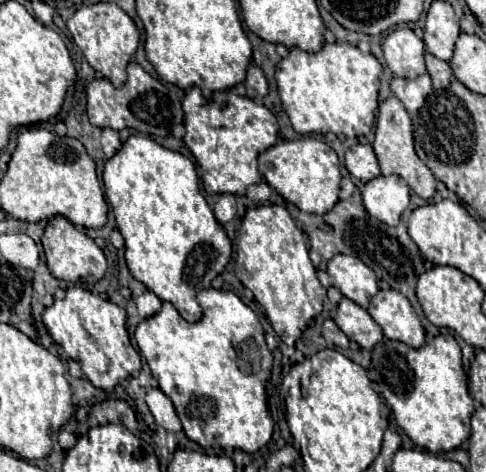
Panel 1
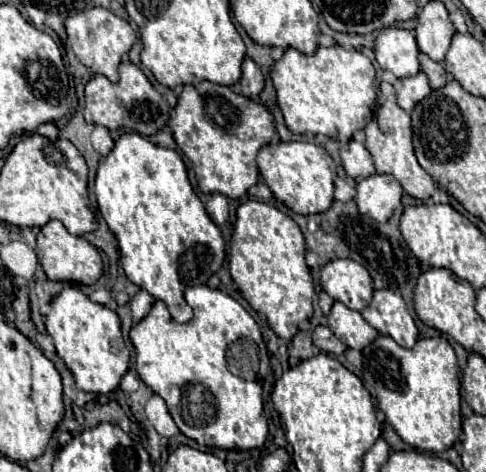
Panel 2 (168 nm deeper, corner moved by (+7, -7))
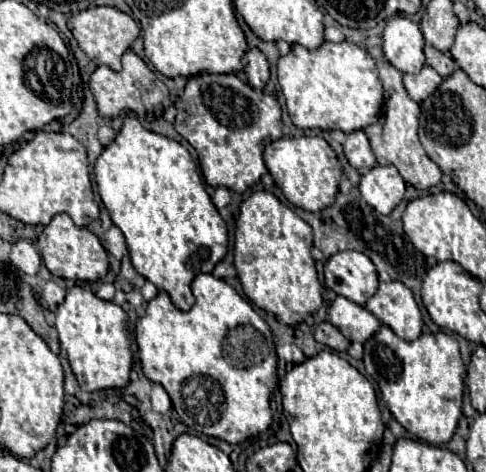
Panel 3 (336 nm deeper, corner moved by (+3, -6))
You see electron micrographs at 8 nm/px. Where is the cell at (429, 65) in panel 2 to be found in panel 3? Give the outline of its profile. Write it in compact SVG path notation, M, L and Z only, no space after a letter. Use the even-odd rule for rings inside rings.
M425 44L425 58L427 58L427 64L433 66L433 70L437 70L437 74L441 74L441 78L445 80L453 70L455 70L455 62L449 54L443 54L439 50L435 50L433 46Z

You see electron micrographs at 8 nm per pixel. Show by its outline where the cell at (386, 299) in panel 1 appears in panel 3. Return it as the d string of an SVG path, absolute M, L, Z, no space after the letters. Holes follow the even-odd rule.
M381 282L365 308L403 340L417 340L423 320L413 292L403 282Z

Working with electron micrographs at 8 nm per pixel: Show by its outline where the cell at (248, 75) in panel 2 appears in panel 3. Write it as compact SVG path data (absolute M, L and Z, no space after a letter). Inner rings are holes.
M251 48L245 54L245 74L247 74L247 82L249 86L253 86L255 90L261 90L267 80L269 80L269 64L267 58L263 56L261 50Z

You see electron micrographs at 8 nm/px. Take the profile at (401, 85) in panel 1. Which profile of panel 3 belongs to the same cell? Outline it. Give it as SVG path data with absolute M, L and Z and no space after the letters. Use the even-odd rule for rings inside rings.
M423 66L419 74L403 74L405 90L415 102L423 102L441 82L443 78L431 66Z

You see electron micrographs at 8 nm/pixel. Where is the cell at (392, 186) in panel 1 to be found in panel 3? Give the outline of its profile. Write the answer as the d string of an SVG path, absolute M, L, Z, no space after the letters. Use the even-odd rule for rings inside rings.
M373 166L361 176L361 200L379 214L391 214L403 200L405 182L395 166Z

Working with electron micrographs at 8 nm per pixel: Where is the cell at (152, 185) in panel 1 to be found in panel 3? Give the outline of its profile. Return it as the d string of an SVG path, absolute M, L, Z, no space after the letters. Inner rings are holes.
M127 116L117 138L103 148L93 172L101 200L109 210L113 224L127 240L133 268L159 290L165 290L179 310L187 312L195 302L195 298L189 296L193 278L197 274L211 274L227 252L227 226L205 192L187 148L167 136L145 130L137 118Z

